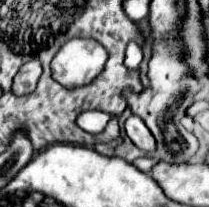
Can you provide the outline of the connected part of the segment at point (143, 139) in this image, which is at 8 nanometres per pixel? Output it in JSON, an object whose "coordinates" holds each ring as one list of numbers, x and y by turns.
{"coordinates":[[131,115,127,121,125,121,125,131,129,135,129,139,145,153,153,153,155,151,155,137,151,135,151,131,147,129,147,125,137,117,137,115]]}

